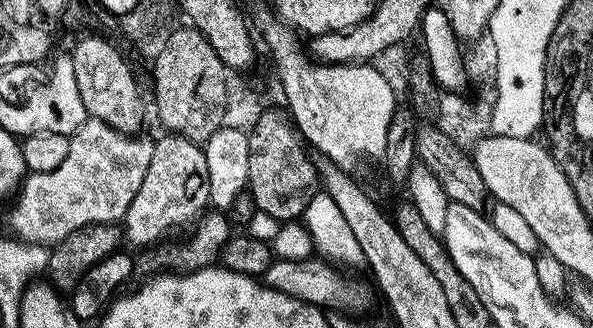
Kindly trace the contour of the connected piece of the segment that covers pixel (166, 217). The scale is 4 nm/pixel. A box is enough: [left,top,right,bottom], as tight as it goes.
[122,135,209,247]

